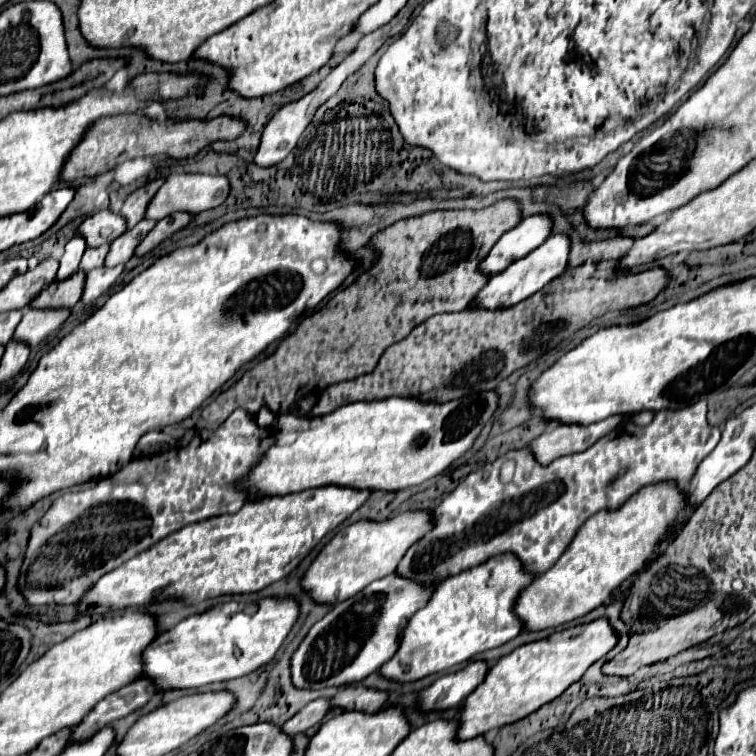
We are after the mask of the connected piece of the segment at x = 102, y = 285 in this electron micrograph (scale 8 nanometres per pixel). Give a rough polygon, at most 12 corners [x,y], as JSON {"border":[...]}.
{"border":[[121,265],[87,273],[81,303],[93,303],[107,291]]}

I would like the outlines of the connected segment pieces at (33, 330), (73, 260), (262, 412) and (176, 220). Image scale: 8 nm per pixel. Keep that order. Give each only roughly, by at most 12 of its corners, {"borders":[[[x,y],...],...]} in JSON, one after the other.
{"borders":[[[23,309],[13,339],[39,345],[69,309]],[[75,235],[65,245],[57,281],[79,269],[85,239]],[[267,405],[257,413],[257,425],[271,427],[275,415]],[[173,213],[153,227],[135,255],[155,249],[163,239],[191,221],[189,213]]]}

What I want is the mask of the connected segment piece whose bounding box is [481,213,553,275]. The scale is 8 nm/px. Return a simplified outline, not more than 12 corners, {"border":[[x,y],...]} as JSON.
{"border":[[529,215],[481,263],[499,273],[549,239],[553,217]]}

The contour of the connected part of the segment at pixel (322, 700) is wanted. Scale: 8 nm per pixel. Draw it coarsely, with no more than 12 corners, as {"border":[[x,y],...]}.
{"border":[[329,697],[307,703],[281,729],[289,735],[317,725],[331,709]]}

